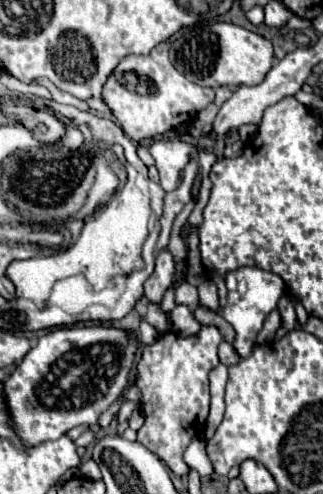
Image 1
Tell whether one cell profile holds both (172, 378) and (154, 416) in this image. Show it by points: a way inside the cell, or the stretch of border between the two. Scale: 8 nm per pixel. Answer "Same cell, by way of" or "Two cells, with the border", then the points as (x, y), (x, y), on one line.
Same cell, by way of (163, 397)

